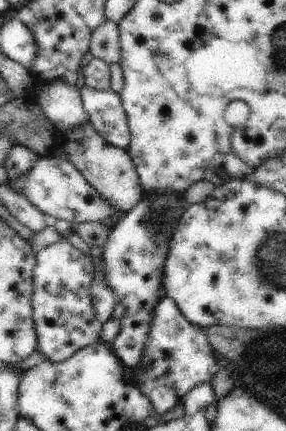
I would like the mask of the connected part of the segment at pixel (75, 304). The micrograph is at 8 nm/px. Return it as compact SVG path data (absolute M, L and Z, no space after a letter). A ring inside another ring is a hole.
M67 239L37 249L36 264L32 275L34 285L32 316L38 337L37 349L43 353L47 360L52 362L65 361L84 347L101 341L102 323L97 319L90 292L95 274L92 258L91 255L84 255Z

